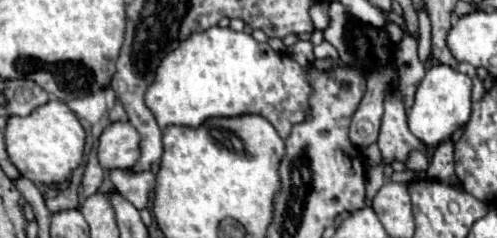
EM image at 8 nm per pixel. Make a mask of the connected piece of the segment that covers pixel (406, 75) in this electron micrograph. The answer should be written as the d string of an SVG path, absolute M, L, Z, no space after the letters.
M403 36L395 50L395 62L399 72L399 90L405 96L405 106L409 110L413 104L417 84L425 76L425 66L417 56L417 40L413 36Z

